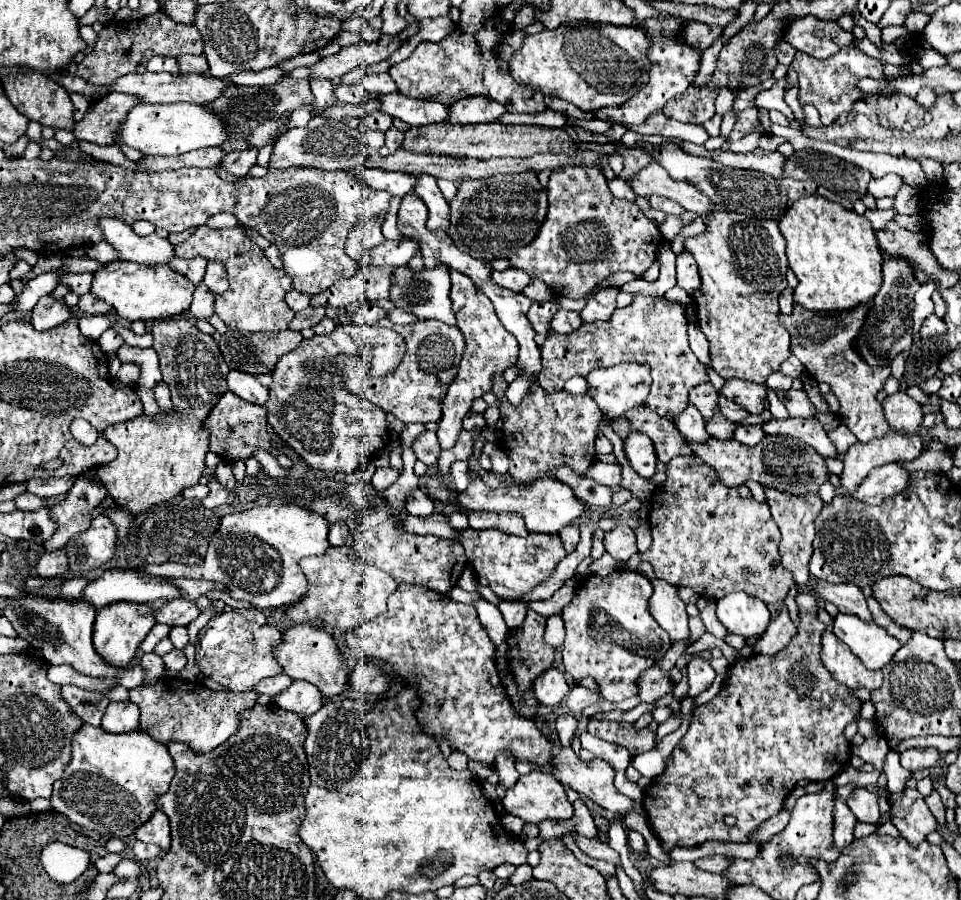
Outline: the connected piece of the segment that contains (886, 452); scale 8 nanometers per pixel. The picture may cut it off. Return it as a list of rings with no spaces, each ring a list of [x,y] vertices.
[[[892,430],[884,438],[872,440],[872,442],[856,442],[848,448],[848,452],[842,456],[844,470],[840,474],[842,488],[852,494],[858,490],[866,474],[870,474],[872,468],[896,462],[896,460],[914,460],[922,454],[922,438],[918,434],[902,434]]]

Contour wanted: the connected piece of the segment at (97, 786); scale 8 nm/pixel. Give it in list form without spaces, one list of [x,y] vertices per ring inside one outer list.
[[[82,726],[78,734],[72,738],[72,760],[66,766],[62,778],[54,784],[52,790],[52,808],[66,814],[74,824],[94,830],[104,838],[130,838],[142,822],[150,818],[156,810],[154,798],[164,794],[174,778],[174,762],[164,744],[158,744],[154,738],[142,732],[126,732],[126,734],[110,734],[100,726]]]

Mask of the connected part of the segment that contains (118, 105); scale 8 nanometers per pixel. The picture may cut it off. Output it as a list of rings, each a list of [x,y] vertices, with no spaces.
[[[110,92],[102,100],[94,102],[90,110],[86,110],[82,122],[74,124],[74,136],[76,140],[96,142],[96,144],[114,144],[114,132],[122,118],[126,118],[126,112],[138,104],[138,98],[132,98],[130,94],[118,94]]]

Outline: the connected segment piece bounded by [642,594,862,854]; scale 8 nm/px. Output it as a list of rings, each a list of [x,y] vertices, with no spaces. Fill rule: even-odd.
[[[798,594],[796,598],[798,602],[798,608],[800,608],[800,626],[798,626],[798,636],[790,640],[790,644],[778,652],[776,656],[764,656],[764,654],[754,654],[750,658],[742,658],[742,660],[736,660],[730,670],[728,670],[728,678],[726,678],[726,684],[722,686],[722,690],[706,704],[698,706],[692,714],[692,720],[690,720],[690,726],[688,726],[688,732],[684,734],[684,738],[678,742],[678,746],[674,748],[672,752],[672,762],[666,766],[666,770],[656,778],[652,780],[646,788],[644,788],[644,796],[642,796],[642,806],[646,810],[646,820],[650,824],[650,828],[654,830],[654,834],[658,836],[660,840],[660,846],[666,854],[670,854],[674,848],[692,848],[692,846],[700,846],[708,840],[718,840],[718,842],[748,842],[750,840],[750,834],[758,830],[758,826],[762,826],[768,818],[776,816],[782,806],[784,806],[784,800],[790,796],[790,792],[796,788],[798,780],[806,778],[806,780],[812,780],[812,782],[818,782],[818,780],[828,780],[828,778],[834,778],[836,774],[840,774],[848,760],[850,760],[850,744],[844,740],[842,732],[844,732],[844,726],[848,722],[854,720],[854,716],[860,712],[860,706],[862,702],[858,698],[854,698],[850,694],[850,688],[834,682],[834,678],[830,676],[830,672],[824,668],[822,660],[820,660],[820,636],[824,632],[824,624],[816,620],[816,612],[818,612],[818,606],[816,606],[816,598],[812,594]],[[730,814],[736,818],[736,826],[726,826],[724,824],[724,816]]]

